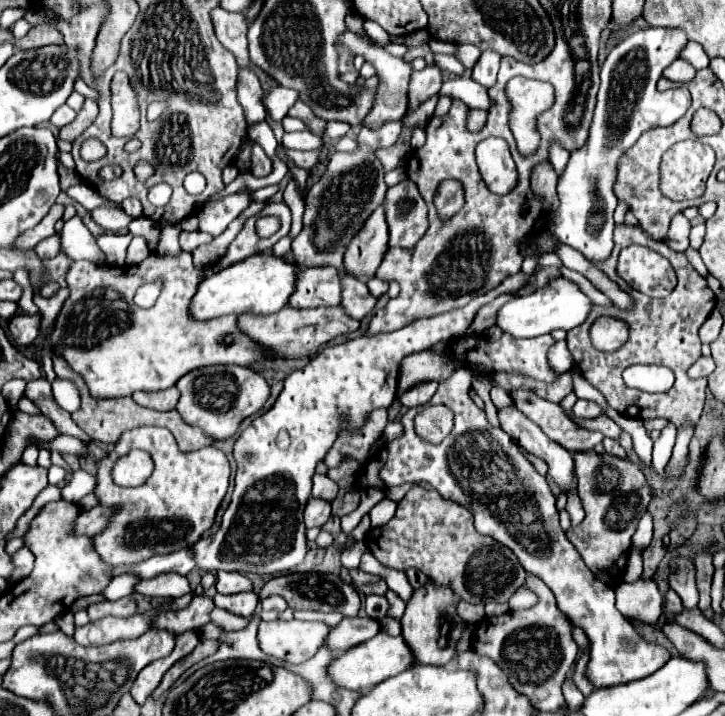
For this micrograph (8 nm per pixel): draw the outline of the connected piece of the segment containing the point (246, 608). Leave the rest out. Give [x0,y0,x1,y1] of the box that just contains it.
[214,592,258,618]

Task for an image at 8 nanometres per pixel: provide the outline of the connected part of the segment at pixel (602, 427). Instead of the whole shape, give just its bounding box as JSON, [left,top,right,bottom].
[568,410,620,438]

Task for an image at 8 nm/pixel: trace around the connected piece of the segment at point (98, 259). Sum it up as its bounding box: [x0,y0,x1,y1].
[60,216,104,264]

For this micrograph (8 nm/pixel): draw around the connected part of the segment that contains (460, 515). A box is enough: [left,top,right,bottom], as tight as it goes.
[374,486,526,604]

